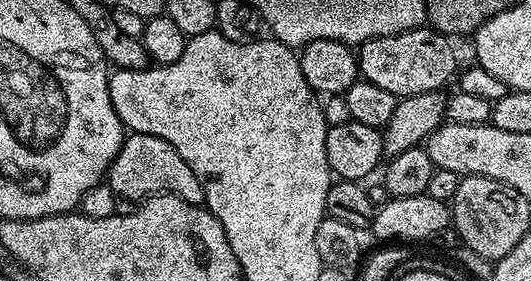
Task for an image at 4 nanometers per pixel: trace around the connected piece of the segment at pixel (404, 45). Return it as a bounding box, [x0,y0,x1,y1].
[358,26,456,98]

